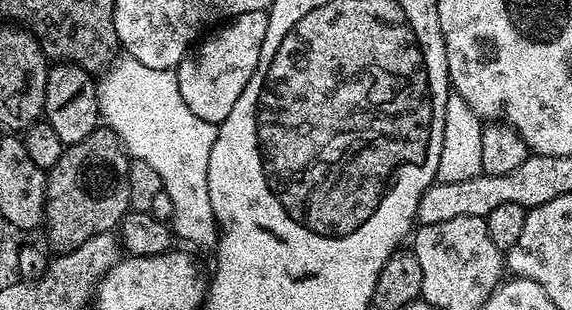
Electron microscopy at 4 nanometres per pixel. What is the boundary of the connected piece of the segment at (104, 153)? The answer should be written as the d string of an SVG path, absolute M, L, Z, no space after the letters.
M99 125L84 141L69 144L63 150L60 161L49 168L46 176L46 217L44 232L59 252L75 251L84 241L97 235L113 232L130 210L128 197L128 169L131 160L118 139L118 134L111 127Z

